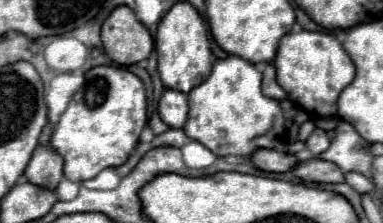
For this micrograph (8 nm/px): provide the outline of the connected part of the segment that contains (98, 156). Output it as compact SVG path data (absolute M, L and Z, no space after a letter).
M94 67L86 71L86 83L74 93L54 127L50 145L64 157L64 177L86 181L106 167L122 165L136 147L146 123L144 83L126 67Z

